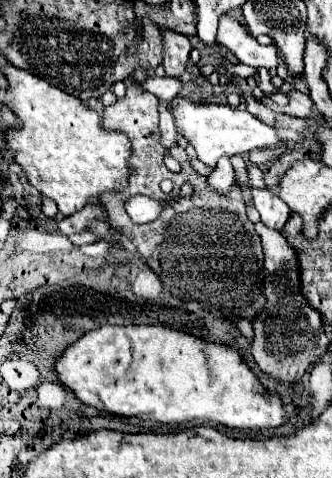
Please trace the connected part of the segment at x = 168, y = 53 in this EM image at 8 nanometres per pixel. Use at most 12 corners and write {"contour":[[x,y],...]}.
{"contour":[[167,28],[163,36],[165,76],[181,78],[187,68],[189,38]]}

